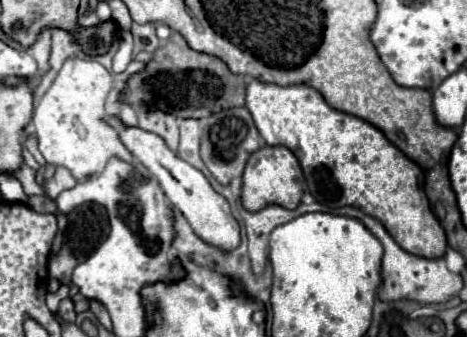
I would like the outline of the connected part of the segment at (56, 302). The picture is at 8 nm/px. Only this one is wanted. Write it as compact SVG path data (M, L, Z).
M60 284L60 288L58 288L56 292L48 292L48 294L46 294L46 306L48 306L52 312L56 312L58 306L60 306L60 302L62 302L66 296L70 296L70 286L68 286L68 284Z

